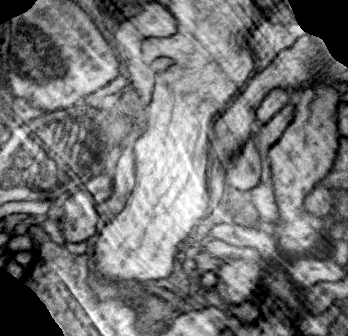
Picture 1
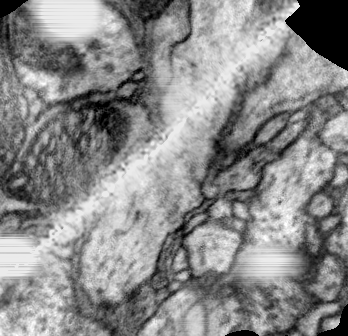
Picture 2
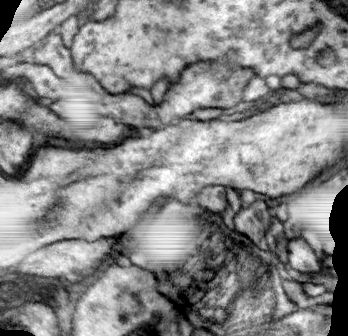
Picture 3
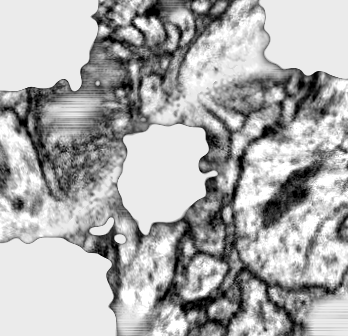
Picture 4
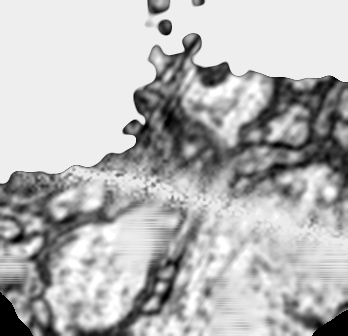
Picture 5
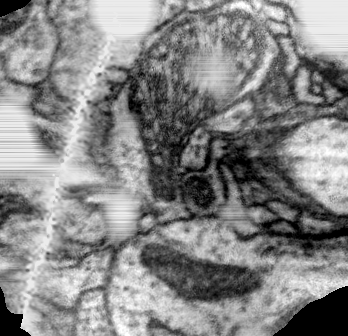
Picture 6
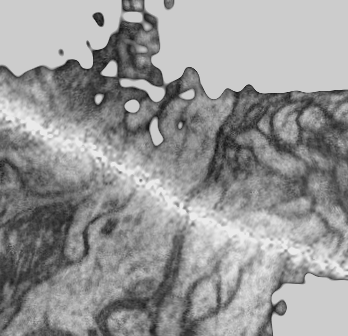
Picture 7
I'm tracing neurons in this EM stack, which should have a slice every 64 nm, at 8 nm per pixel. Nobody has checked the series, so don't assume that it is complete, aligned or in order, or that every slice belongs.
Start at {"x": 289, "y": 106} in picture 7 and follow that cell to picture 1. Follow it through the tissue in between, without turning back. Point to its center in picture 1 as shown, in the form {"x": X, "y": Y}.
{"x": 239, "y": 275}

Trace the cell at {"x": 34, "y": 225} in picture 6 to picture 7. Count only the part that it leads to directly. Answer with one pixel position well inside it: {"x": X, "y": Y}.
{"x": 130, "y": 325}

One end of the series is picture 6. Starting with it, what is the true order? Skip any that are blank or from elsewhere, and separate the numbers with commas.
6, 4, 5, 3, 2, 1, 7

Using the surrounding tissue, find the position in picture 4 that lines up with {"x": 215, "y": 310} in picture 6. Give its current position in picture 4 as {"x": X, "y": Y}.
{"x": 335, "y": 180}

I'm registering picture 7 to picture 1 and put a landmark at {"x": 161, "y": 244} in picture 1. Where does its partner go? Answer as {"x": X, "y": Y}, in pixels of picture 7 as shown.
{"x": 216, "y": 114}

